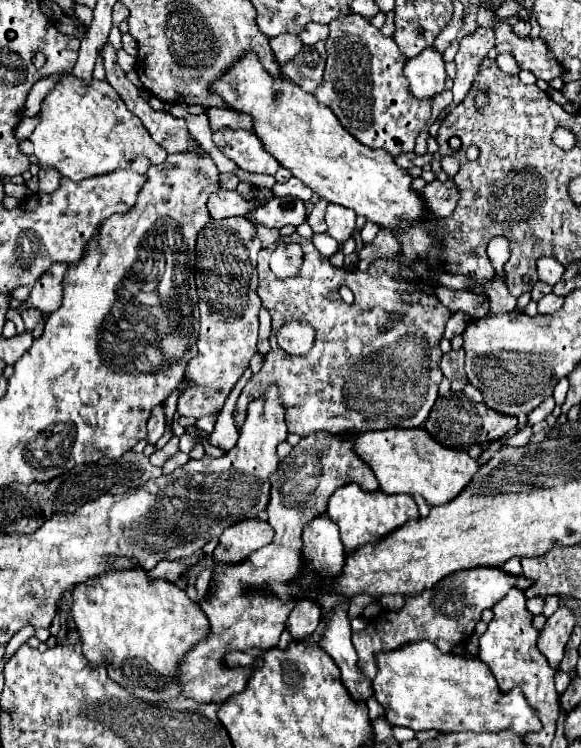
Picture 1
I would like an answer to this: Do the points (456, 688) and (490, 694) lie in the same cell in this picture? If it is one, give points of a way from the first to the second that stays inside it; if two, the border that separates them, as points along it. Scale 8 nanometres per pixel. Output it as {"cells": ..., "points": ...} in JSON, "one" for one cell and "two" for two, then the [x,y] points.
{"cells":"one","points":[[473,690]]}

